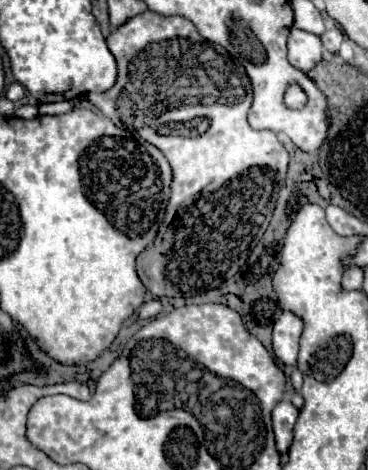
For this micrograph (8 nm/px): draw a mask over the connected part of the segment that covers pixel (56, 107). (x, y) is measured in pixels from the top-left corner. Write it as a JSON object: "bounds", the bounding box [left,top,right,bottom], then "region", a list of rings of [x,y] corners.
{"bounds":[39,100,73,114],"region":[[[65,100],[65,102],[53,102],[53,104],[39,104],[39,114],[65,114],[67,110],[73,108],[73,102],[71,100]]]}

